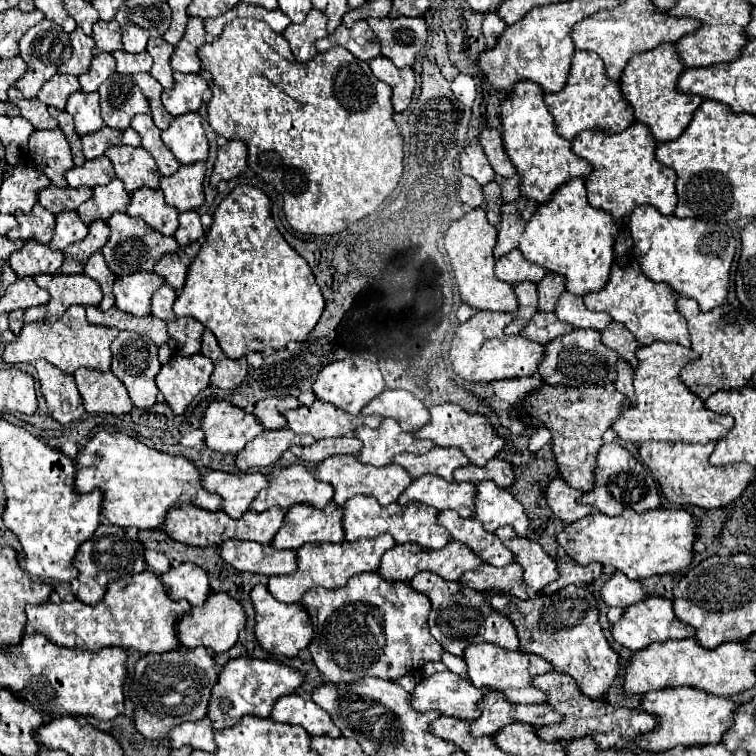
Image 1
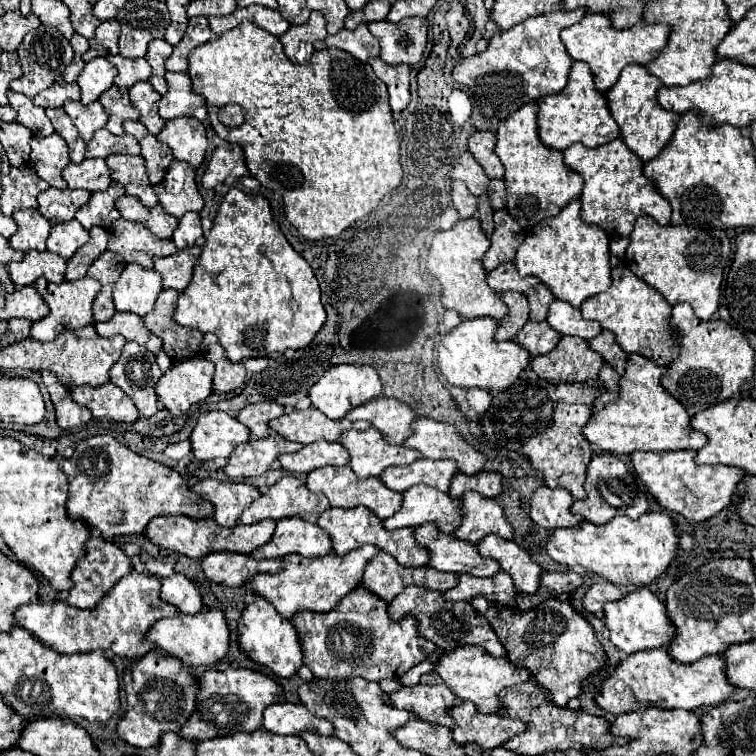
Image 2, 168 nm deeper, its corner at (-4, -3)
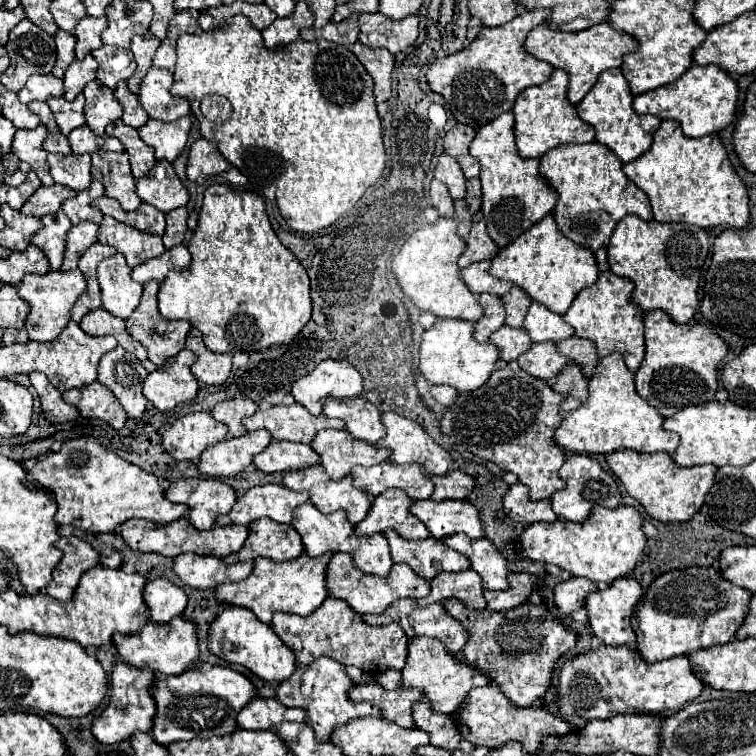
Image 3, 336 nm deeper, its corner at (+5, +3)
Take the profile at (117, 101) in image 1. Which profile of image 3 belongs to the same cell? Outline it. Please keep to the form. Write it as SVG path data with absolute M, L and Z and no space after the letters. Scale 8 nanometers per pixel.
M90 81L84 87L84 113L86 113L86 125L98 133L104 135L104 127L110 121L116 121L122 117L122 105L114 101L114 91L106 89L106 85L98 85L98 81Z

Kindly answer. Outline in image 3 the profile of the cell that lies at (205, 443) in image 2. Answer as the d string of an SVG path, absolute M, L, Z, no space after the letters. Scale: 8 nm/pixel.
M190 413L176 419L160 443L176 461L194 461L222 439L226 439L226 427L216 423L210 413Z

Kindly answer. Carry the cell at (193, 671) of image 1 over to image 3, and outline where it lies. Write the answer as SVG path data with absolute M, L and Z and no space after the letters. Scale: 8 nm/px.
M116 663L110 677L110 703L108 707L92 721L92 735L104 743L120 743L126 741L136 731L150 731L150 721L154 719L154 697L150 697L150 685L154 677L146 677L146 673L138 673L138 669L130 669L130 665Z

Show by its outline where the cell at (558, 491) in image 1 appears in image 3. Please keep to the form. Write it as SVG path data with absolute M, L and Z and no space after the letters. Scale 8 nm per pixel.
M514 483L508 493L502 499L504 513L520 523L536 523L536 521L546 521L552 523L556 521L556 513L550 509L550 501L530 501L528 499L528 489L522 483Z

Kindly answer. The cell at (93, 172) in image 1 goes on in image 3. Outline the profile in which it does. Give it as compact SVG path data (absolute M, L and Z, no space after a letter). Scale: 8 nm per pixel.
M50 153L48 165L50 165L50 173L52 173L54 181L64 187L70 187L74 191L84 191L92 183L90 155Z

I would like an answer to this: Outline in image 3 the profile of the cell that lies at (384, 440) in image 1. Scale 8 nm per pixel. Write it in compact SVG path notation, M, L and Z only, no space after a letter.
M344 429L318 431L318 435L310 441L310 447L320 455L320 465L334 481L346 477L354 465L370 467L390 457L388 449L376 449L374 445L350 441L350 435L344 433Z

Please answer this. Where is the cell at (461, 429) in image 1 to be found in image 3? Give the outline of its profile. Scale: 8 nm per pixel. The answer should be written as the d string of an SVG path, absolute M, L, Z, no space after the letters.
M384 413L382 415L382 423L386 427L386 435L376 443L378 447L386 447L392 451L392 455L388 457L390 463L394 465L410 465L410 463L418 463L424 473L428 475L442 475L442 473L448 473L452 469L452 457L440 447L434 443L434 439L428 437L428 433L422 429L422 425L418 425L416 421L410 421L406 417L398 417L396 413Z

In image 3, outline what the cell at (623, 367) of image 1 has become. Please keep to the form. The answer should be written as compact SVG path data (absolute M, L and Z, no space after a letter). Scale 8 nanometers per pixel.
M566 365L566 369L562 369L556 377L552 377L548 381L548 385L560 393L566 395L566 399L578 399L584 401L586 399L586 383L588 379L582 377L582 373L578 373L578 369L574 369L574 365Z

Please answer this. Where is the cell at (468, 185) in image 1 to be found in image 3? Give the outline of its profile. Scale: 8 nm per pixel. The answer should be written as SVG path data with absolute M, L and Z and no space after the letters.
M438 181L430 183L430 201L438 209L440 217L452 217L454 207L452 207L452 197L446 193L446 185L438 185Z

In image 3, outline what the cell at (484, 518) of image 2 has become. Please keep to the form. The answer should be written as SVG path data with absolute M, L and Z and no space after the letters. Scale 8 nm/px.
M414 501L410 513L426 525L434 539L448 537L450 533L466 533L470 539L484 537L478 509L468 501Z

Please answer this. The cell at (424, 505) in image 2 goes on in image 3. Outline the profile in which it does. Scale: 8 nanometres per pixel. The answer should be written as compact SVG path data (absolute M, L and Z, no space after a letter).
M390 489L374 497L364 521L354 525L354 533L374 535L386 529L394 529L402 539L408 541L428 539L430 537L428 529L414 515L410 515L408 511L410 505L412 501L410 497L406 497L406 493L396 493L394 489Z

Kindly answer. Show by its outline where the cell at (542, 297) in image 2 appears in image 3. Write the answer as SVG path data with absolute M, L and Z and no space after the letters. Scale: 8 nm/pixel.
M512 287L504 297L504 309L506 309L506 319L504 325L510 327L522 327L522 321L526 317L526 309L530 307L530 297L526 297L526 293L522 293L522 289Z

